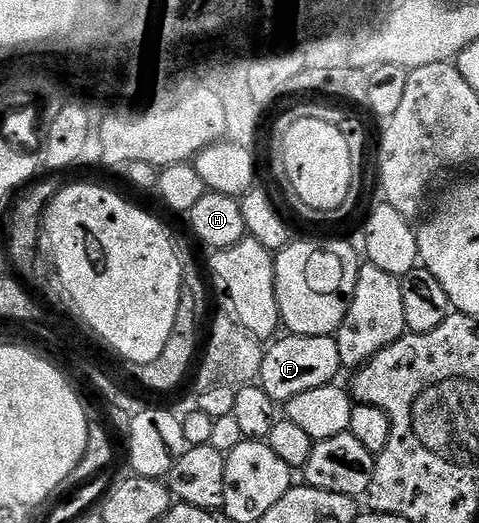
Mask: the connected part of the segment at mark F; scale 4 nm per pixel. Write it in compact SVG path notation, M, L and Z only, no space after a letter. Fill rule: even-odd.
M290 334L284 335L284 340L276 339L263 353L263 361L261 362L261 370L257 383L260 388L265 390L265 394L269 394L269 398L273 398L276 402L285 402L289 398L297 398L297 394L305 394L305 390L317 390L317 386L325 386L332 383L336 379L335 375L341 372L341 365L338 356L338 342L335 336L293 336Z

